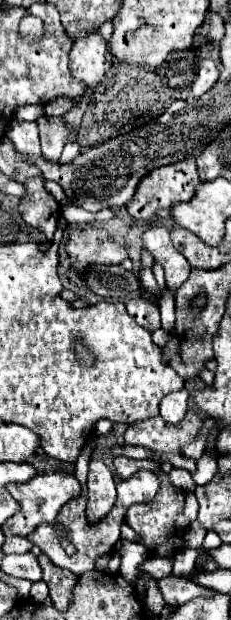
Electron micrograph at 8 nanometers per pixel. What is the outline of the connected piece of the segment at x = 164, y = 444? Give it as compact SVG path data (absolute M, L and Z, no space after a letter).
M190 409L190 411L186 413L186 417L184 417L178 425L166 423L160 415L154 417L154 419L146 419L146 421L132 423L132 425L126 429L124 439L126 439L126 445L138 445L138 447L144 447L144 449L152 451L152 453L154 453L152 459L154 459L156 463L172 463L174 469L186 469L186 471L194 473L194 471L196 471L196 461L190 459L190 457L186 457L186 455L182 455L182 449L194 441L194 437L196 437L198 431L202 429L202 425L204 425L204 421L202 421L200 413L198 413L196 409Z

